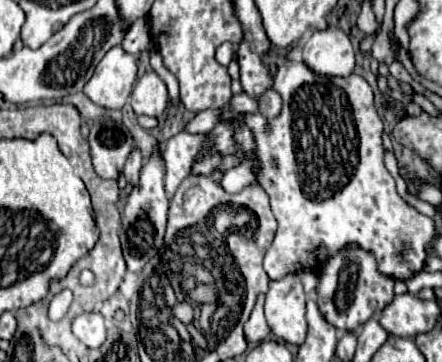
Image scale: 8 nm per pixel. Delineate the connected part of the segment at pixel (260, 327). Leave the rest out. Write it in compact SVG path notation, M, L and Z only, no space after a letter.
M259 294L256 301L256 304L259 300L263 302L263 312L257 312L259 308L255 308L255 312L249 316L249 320L243 325L247 342L261 342L261 340L265 340L265 338L269 336L269 332L271 332L264 314L265 298L265 294Z

